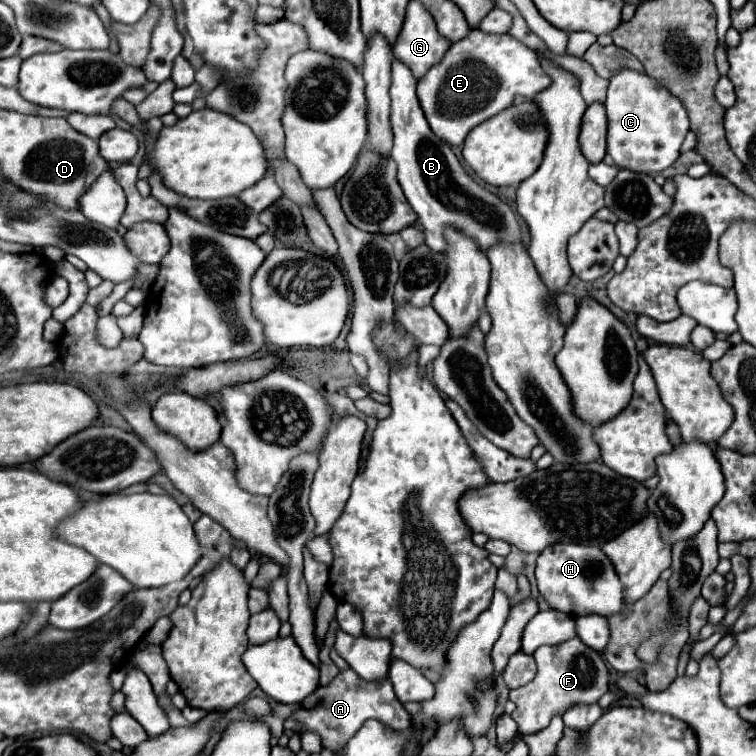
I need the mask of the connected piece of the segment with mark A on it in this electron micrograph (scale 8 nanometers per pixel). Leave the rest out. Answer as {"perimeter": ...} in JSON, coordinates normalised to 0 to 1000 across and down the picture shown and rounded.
{"perimeter":[[[466,885],[450,888],[437,901],[437,906],[421,909],[418,917],[405,922],[405,927],[399,927],[397,938],[386,946],[386,951],[397,954],[405,967],[423,970],[426,985],[437,988],[442,996],[447,996],[447,991],[452,991],[452,985],[458,985],[458,980],[479,962],[479,956],[484,951],[500,951],[524,967],[532,967],[542,959],[542,946],[524,925],[524,919],[519,914],[519,903],[513,898],[484,901],[484,898],[474,896]]]}

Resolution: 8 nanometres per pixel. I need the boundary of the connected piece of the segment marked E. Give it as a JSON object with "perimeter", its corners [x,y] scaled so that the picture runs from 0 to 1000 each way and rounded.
{"perimeter":[[[624,38],[619,49],[614,49],[606,57],[598,57],[590,67],[587,78],[574,86],[556,107],[553,107],[553,131],[556,142],[563,152],[563,160],[577,181],[595,192],[611,192],[622,171],[635,165],[638,160],[648,157],[651,152],[661,149],[664,144],[675,142],[680,134],[680,126],[690,128],[709,128],[714,120],[728,115],[728,102],[714,86],[714,75],[709,67],[696,62],[690,54],[685,54],[677,46],[656,46],[656,44],[640,44],[635,38]]]}

